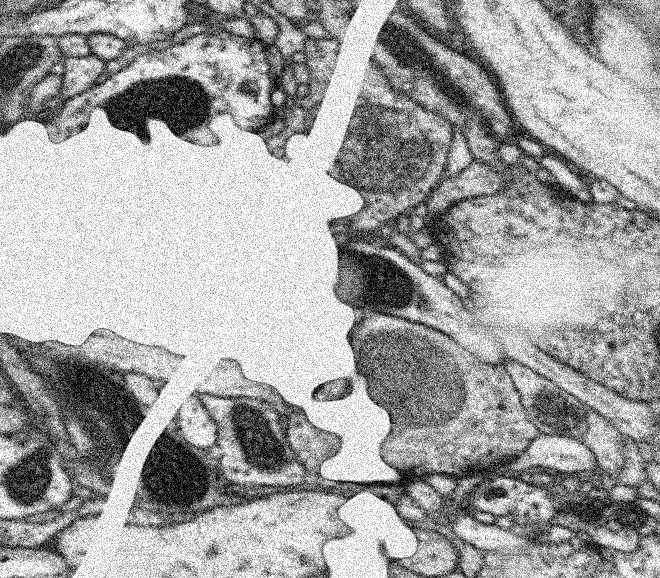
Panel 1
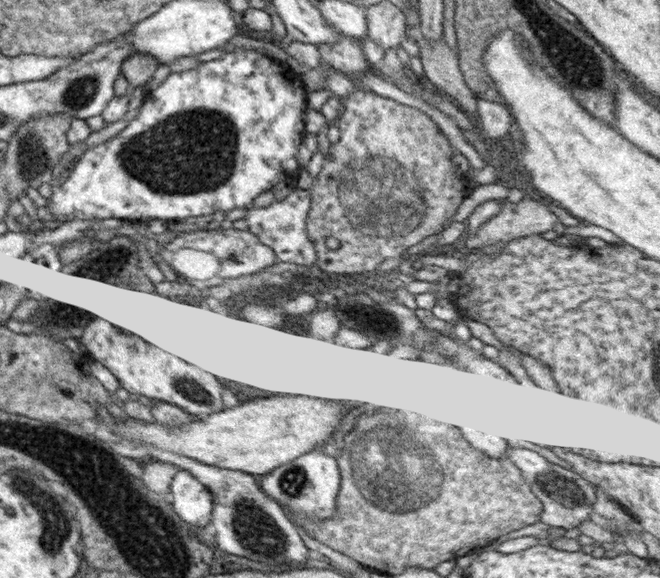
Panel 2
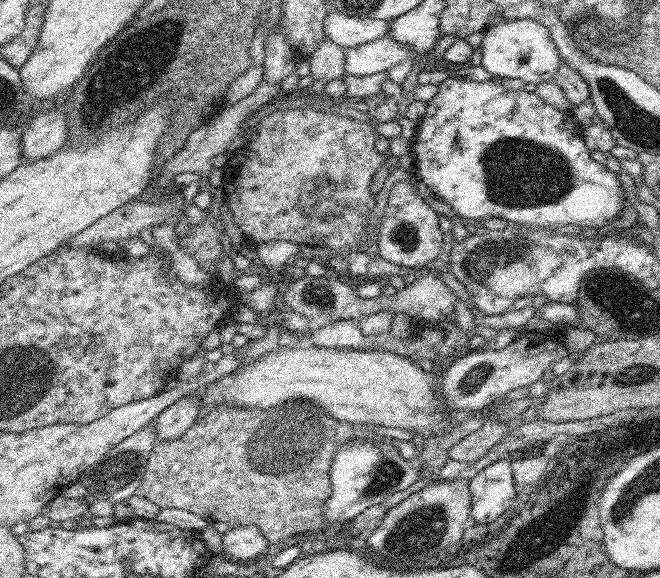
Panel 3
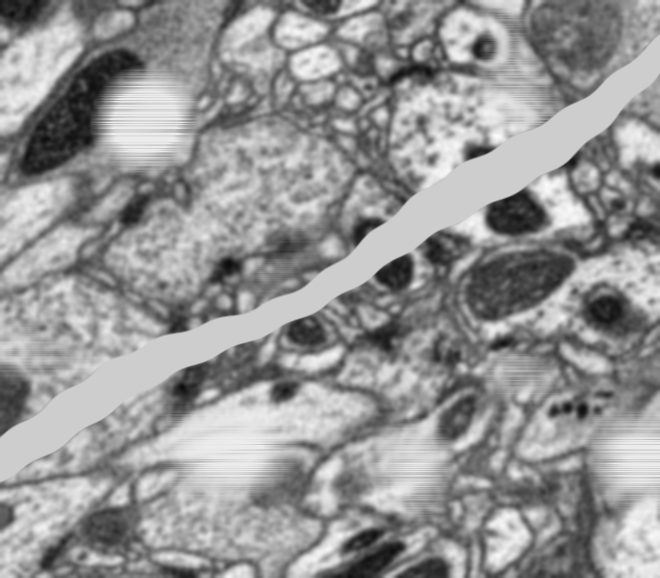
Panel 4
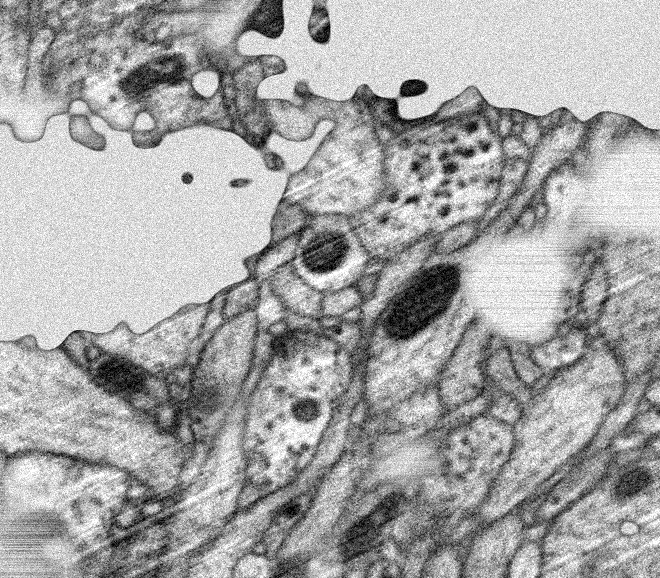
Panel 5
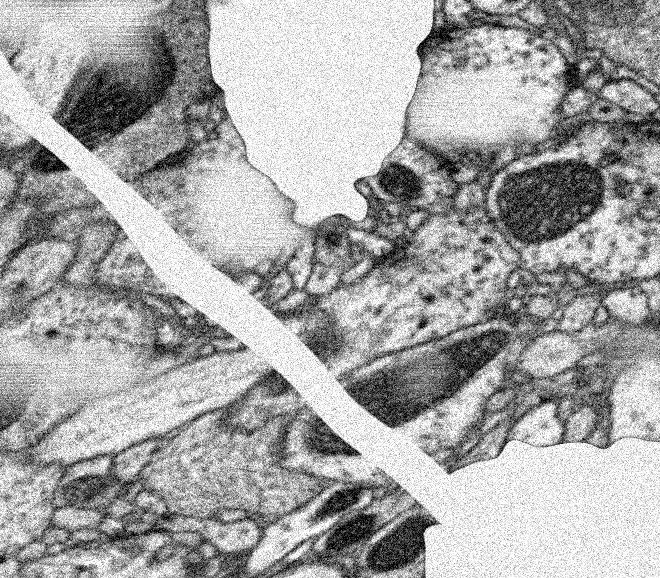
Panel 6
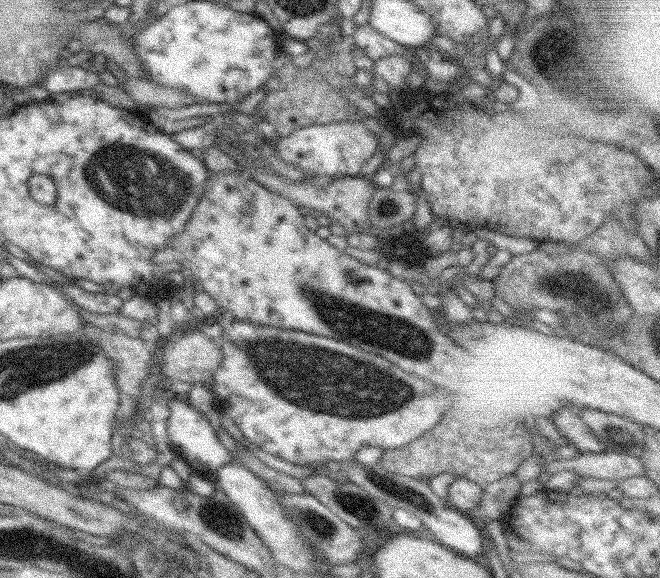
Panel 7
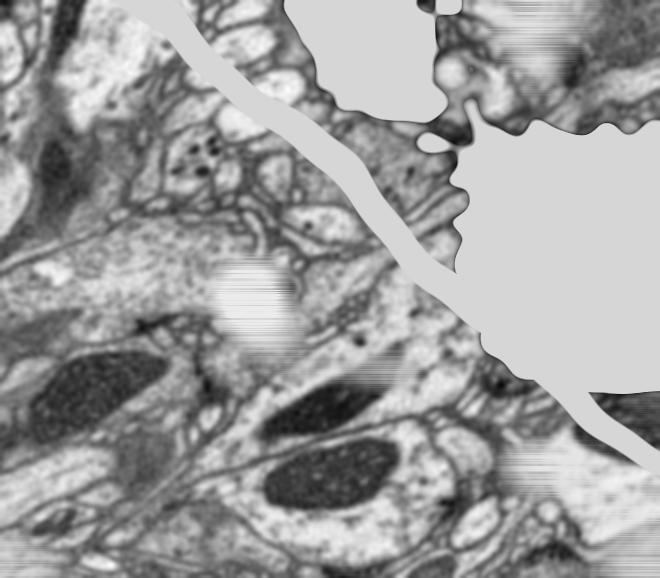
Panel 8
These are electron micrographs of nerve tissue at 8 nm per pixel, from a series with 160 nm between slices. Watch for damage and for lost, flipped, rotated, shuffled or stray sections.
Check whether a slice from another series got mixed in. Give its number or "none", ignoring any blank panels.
5

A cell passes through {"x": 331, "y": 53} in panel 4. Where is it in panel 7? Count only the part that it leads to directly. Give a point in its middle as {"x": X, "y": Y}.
{"x": 397, "y": 20}

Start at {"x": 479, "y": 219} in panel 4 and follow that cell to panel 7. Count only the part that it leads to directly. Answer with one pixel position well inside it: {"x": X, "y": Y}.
{"x": 216, "y": 55}

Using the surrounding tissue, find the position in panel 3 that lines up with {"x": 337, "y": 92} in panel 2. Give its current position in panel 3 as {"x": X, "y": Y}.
{"x": 377, "y": 110}

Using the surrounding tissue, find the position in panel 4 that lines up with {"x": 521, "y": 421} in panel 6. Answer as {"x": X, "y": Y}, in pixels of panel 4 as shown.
{"x": 489, "y": 521}

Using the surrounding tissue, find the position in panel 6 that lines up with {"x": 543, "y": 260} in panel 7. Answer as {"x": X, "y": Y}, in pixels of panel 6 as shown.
{"x": 135, "y": 309}

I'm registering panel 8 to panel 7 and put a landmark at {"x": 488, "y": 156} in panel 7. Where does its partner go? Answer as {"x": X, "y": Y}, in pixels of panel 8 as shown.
{"x": 179, "y": 254}

